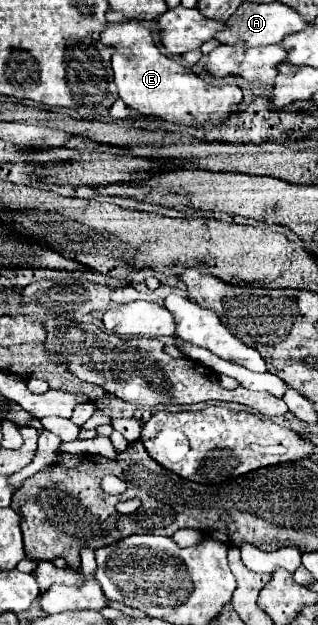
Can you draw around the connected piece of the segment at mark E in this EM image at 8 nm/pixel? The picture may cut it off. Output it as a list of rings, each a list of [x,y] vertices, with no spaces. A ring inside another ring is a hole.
[[[139,21],[107,23],[101,33],[101,43],[115,49],[111,63],[119,97],[141,115],[161,117],[171,123],[201,125],[207,119],[223,121],[243,99],[243,93],[237,85],[211,85],[185,65],[177,63],[173,57],[163,55],[151,37],[151,31]]]

